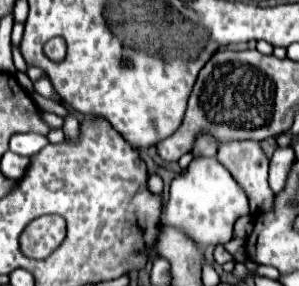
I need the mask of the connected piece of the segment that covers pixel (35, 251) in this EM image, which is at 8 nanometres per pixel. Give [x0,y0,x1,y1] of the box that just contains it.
[20,215,66,259]

